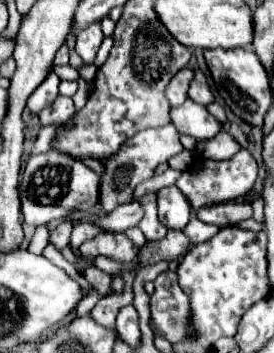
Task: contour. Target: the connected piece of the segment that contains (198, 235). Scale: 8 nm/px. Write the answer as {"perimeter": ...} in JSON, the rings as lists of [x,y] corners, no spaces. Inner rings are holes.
{"perimeter":[[[191,216],[191,222],[183,228],[183,234],[185,234],[193,244],[207,242],[207,240],[213,238],[217,232],[219,232],[217,226],[213,226],[213,224],[205,224],[205,222],[201,222],[199,218],[195,218],[195,216]]]}

